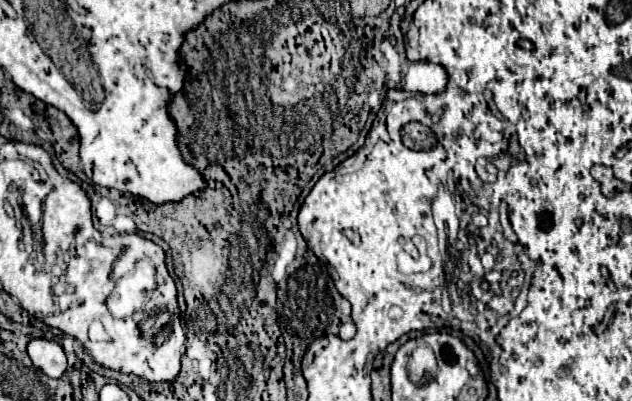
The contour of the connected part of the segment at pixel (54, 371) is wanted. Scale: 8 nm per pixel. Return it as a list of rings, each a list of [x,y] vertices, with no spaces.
[[[32,339],[28,343],[28,355],[30,355],[34,367],[44,371],[48,377],[58,379],[66,371],[66,355],[56,341]]]

